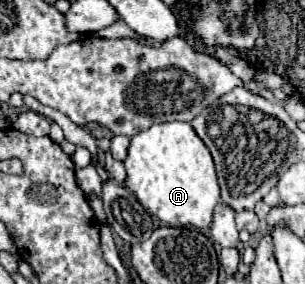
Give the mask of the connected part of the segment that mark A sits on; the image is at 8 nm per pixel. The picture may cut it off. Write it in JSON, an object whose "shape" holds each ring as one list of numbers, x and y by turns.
{"shape":[[166,122,154,124,148,130,138,132,130,140,128,158,124,160,126,166,126,188,138,198,142,208,156,216,166,226,194,226,194,228,208,228,212,224,212,210,220,202,220,186,216,180,216,170,212,156,204,142,196,136,188,122]]}

